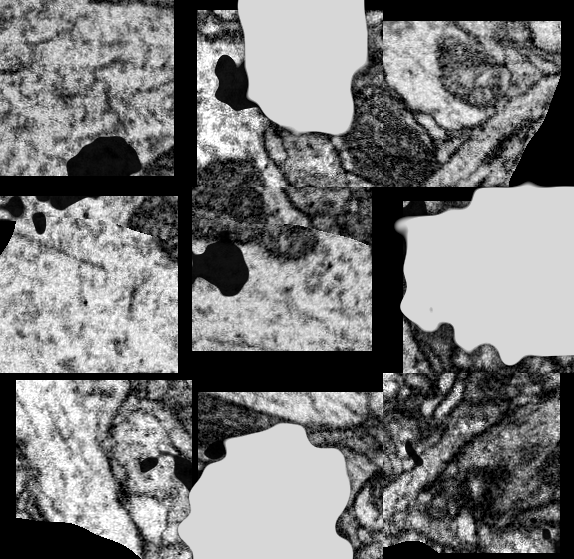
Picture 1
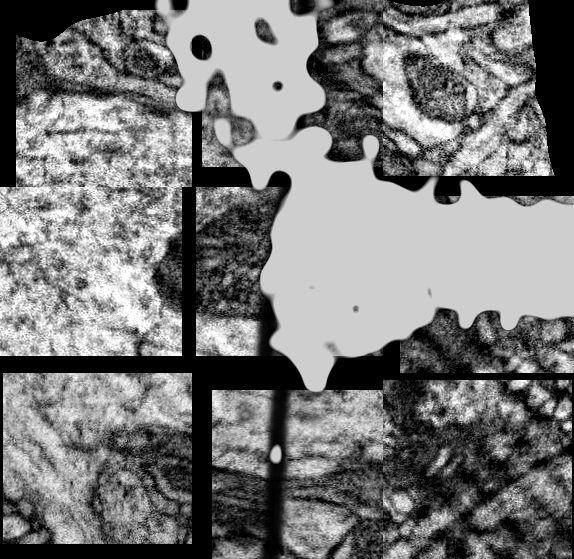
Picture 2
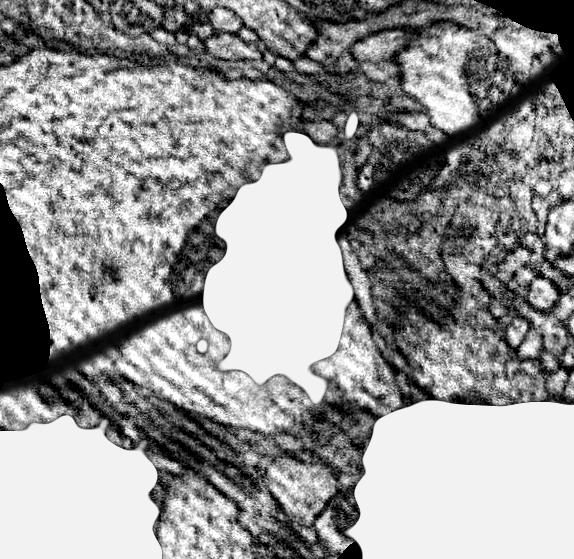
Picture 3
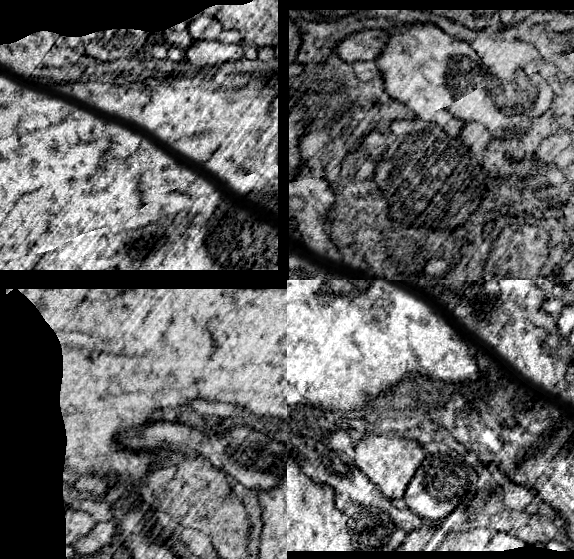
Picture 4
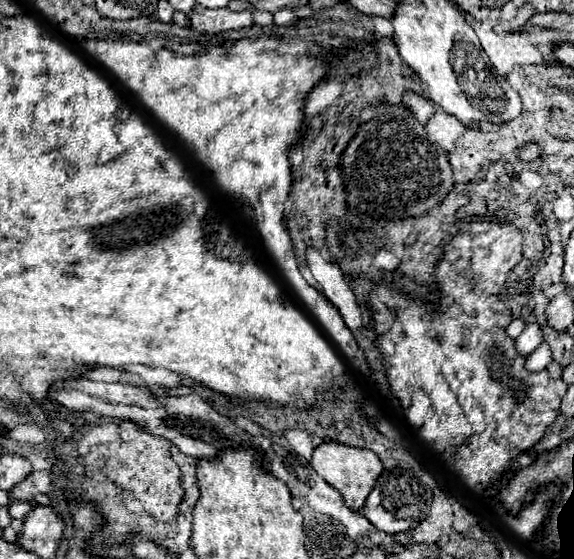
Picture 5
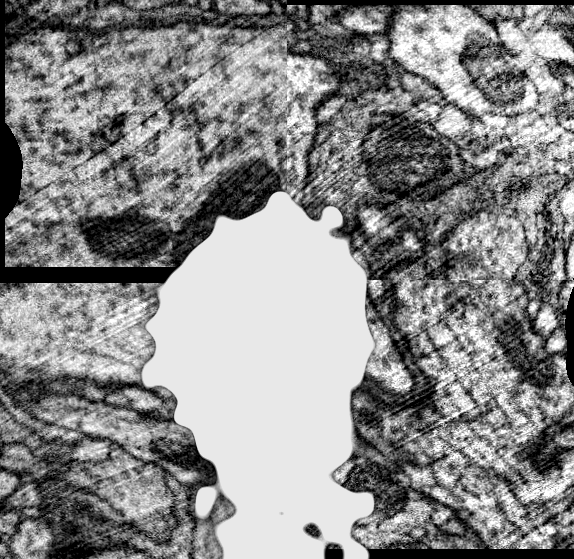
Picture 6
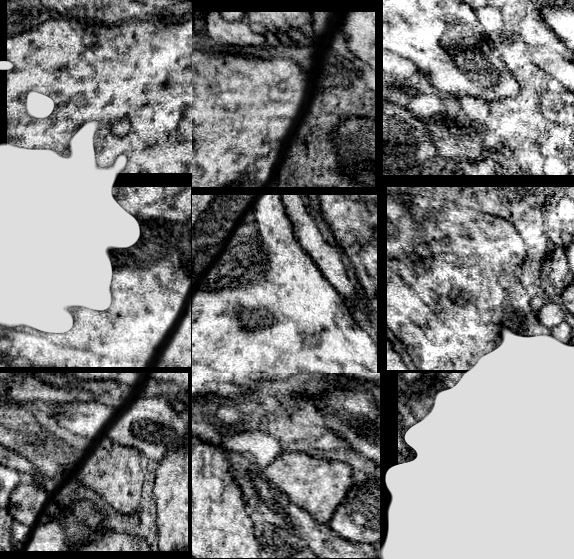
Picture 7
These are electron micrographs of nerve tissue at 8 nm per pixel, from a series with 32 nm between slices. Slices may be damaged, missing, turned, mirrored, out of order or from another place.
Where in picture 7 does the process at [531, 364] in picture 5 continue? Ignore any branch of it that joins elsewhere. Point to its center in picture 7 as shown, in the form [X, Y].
[562, 334]

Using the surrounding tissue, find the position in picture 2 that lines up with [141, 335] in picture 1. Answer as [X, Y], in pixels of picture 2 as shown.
[157, 392]

